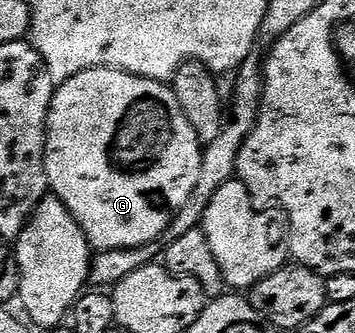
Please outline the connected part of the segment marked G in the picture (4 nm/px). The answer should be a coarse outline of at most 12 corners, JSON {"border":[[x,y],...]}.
{"border":[[58,82],[43,160],[92,250],[155,245],[201,179],[170,84]]}

